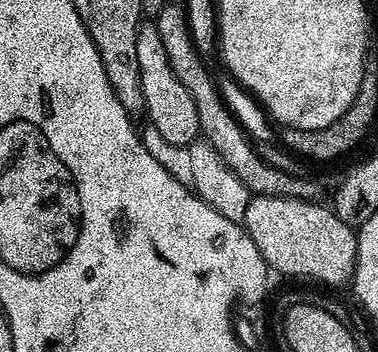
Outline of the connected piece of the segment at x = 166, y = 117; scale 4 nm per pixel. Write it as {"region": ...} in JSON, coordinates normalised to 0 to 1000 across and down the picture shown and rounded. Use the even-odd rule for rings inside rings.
{"region":[[[386,60],[368,74],[360,105],[360,173],[370,182],[370,241],[381,264],[381,327],[389,327],[394,358],[423,378],[455,412],[500,418],[526,392],[534,358],[519,310],[519,287],[508,287],[508,264],[487,253],[476,219],[455,196],[444,173],[444,139],[434,139],[434,116],[423,116],[423,94],[405,63]]]}

